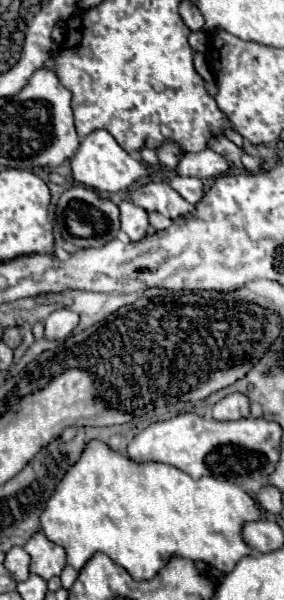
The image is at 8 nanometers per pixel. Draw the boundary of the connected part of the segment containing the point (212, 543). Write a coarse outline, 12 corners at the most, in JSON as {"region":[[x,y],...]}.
{"region":[[90,441],[40,523],[80,569],[230,573],[262,519],[234,483]]}

